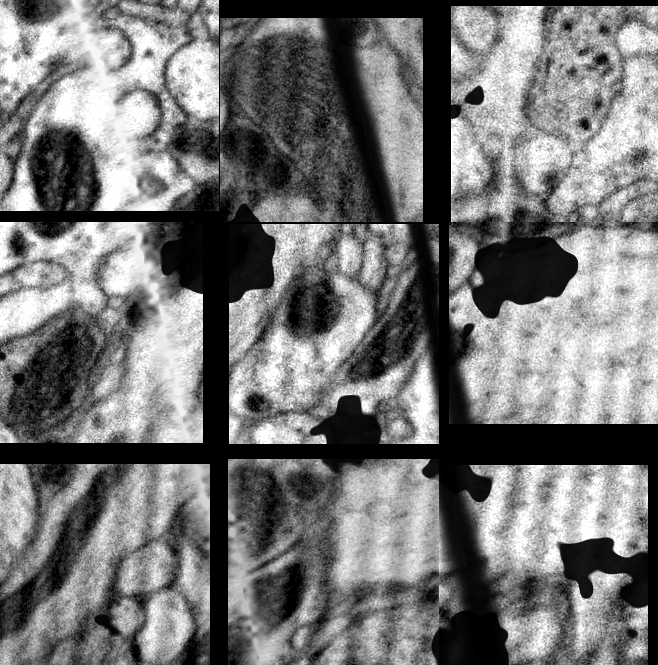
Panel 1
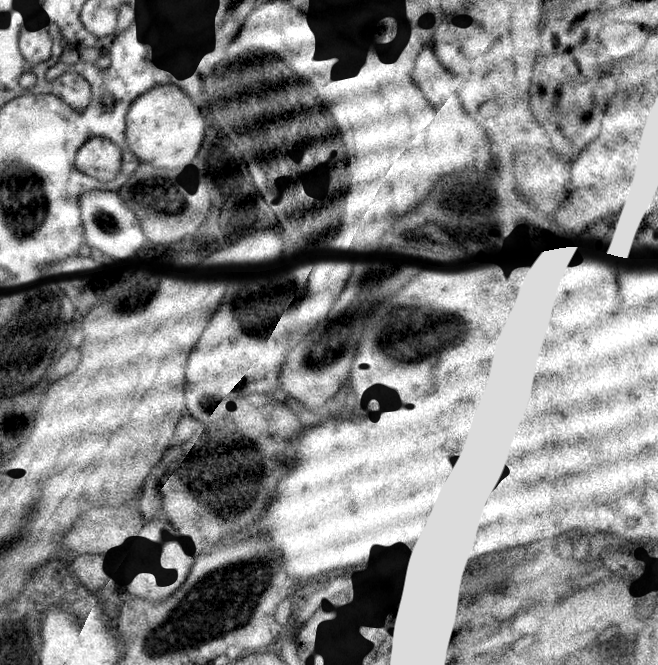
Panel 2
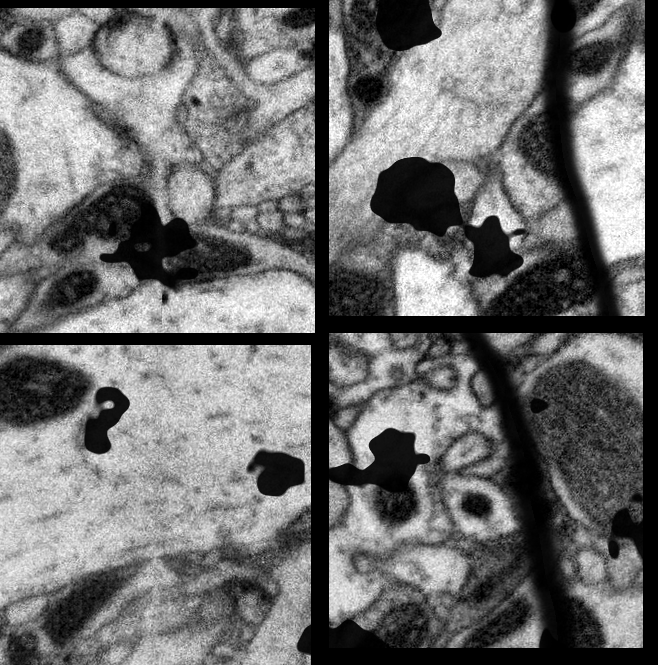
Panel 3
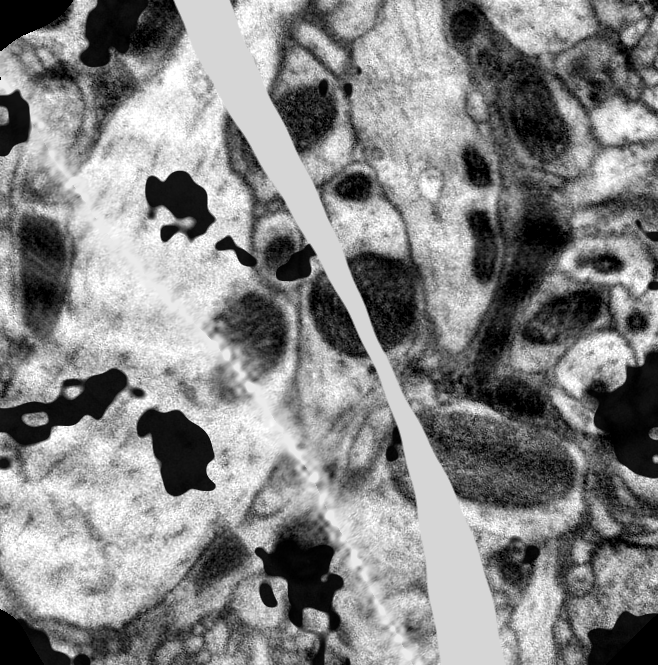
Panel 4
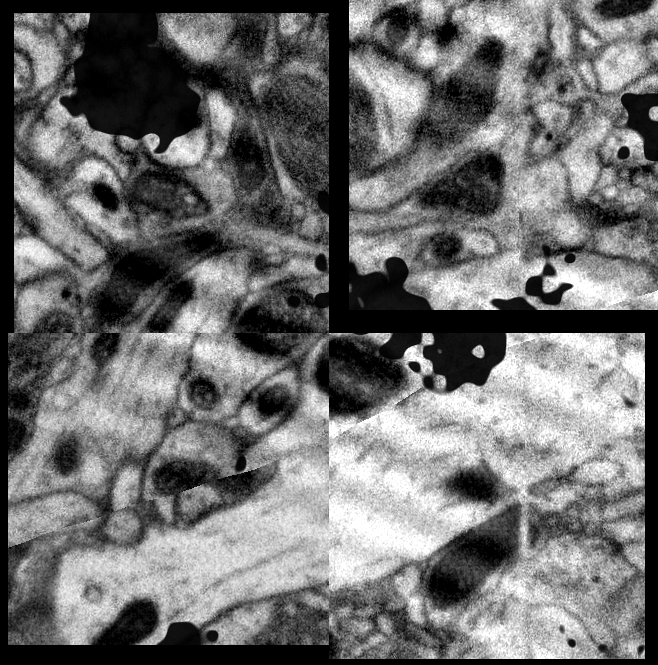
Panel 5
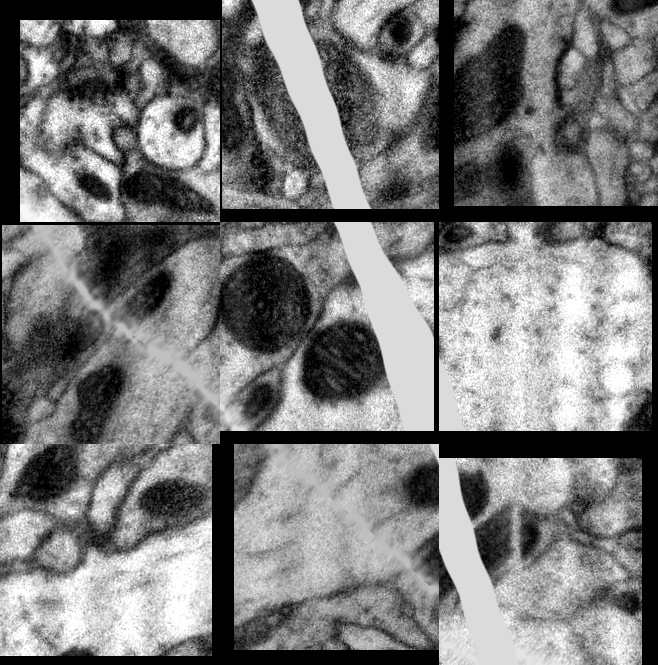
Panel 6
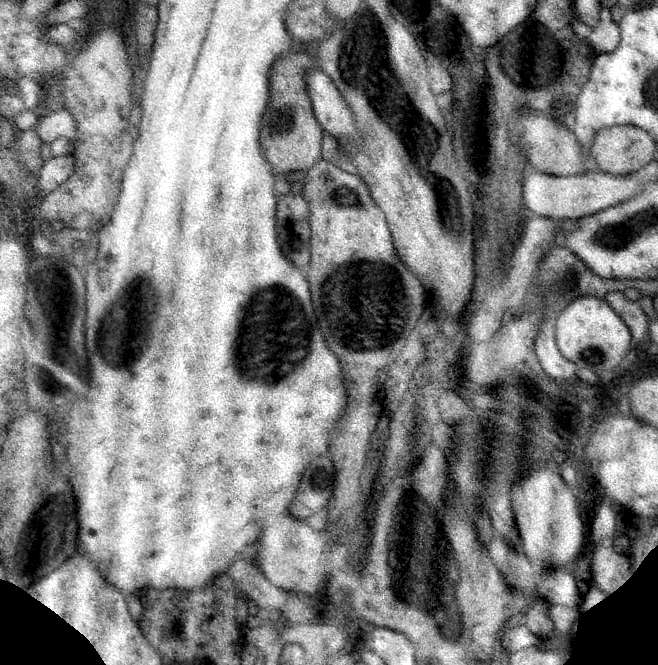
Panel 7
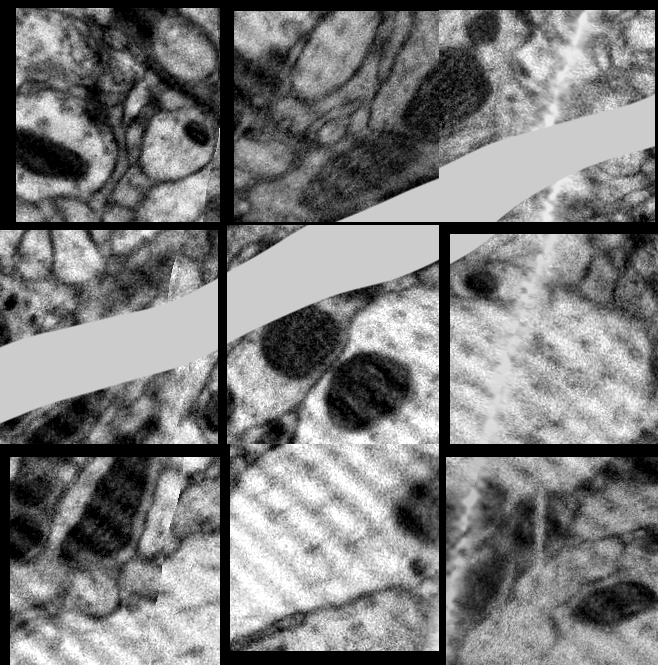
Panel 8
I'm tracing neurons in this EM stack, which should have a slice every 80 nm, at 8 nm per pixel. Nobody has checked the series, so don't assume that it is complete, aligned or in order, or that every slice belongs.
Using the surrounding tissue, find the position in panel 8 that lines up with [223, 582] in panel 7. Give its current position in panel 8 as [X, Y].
[618, 276]

